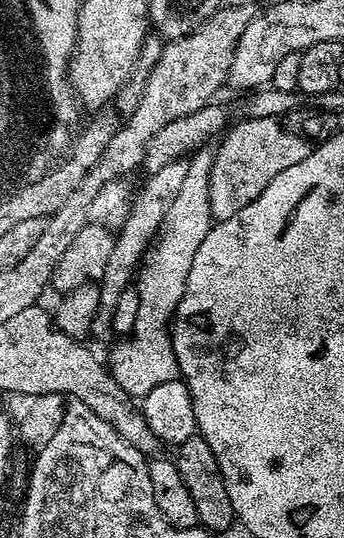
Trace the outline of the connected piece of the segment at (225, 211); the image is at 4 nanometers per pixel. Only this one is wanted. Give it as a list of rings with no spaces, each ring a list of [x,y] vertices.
[[[245,117],[236,125],[237,122],[220,138],[221,146],[216,146],[213,155],[209,176],[209,210],[217,221],[231,219],[231,215],[243,211],[247,203],[259,199],[259,195],[263,195],[263,187],[267,187],[279,171],[287,171],[287,167],[307,159],[311,148],[310,142],[299,135],[291,135],[276,117]]]

